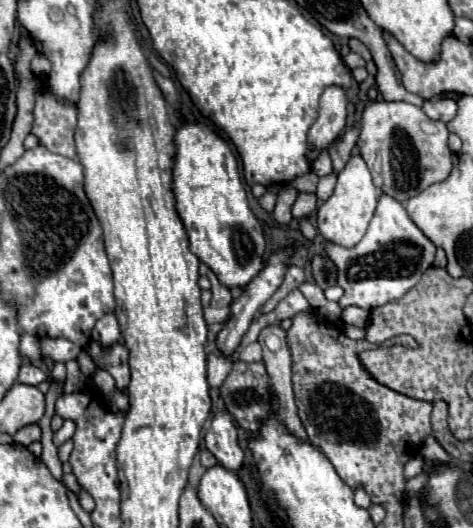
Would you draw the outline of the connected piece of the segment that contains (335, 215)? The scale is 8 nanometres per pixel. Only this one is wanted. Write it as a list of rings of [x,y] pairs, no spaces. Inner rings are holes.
[[[352,156],[350,162],[346,164],[346,168],[338,174],[334,194],[330,196],[330,200],[326,200],[318,208],[318,218],[316,218],[318,232],[332,244],[338,244],[344,248],[356,246],[368,230],[368,224],[370,224],[376,204],[378,204],[378,196],[380,196],[380,192],[378,192],[378,188],[374,188],[364,160],[360,156]]]

